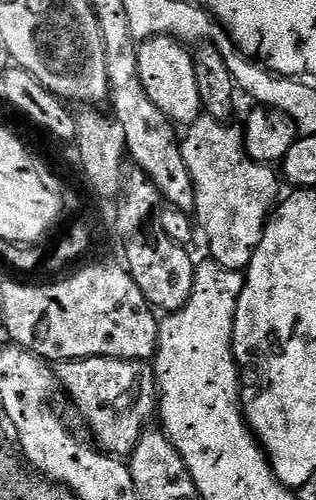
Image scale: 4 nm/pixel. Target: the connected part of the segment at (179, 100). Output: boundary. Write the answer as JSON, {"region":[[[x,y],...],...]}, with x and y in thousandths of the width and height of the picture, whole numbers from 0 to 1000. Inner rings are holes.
{"region":[[[532,70],[459,80],[437,96],[437,128],[443,162],[456,162],[456,178],[468,194],[481,194],[481,210],[494,210],[494,218],[516,222],[557,250],[598,250],[642,236],[633,176],[620,172],[614,112],[592,88],[541,78]]]}

